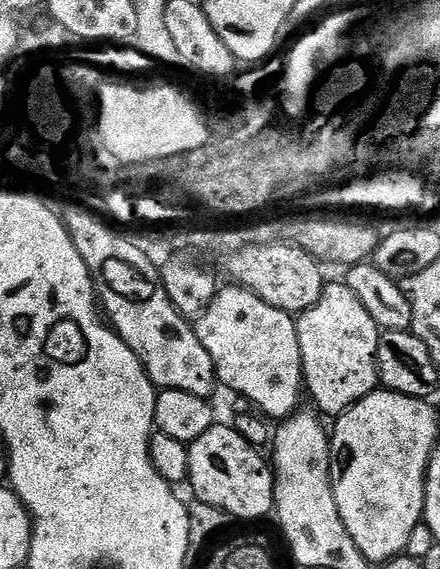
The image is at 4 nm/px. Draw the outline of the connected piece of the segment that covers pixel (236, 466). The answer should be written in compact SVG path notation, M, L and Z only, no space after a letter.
M216 422L188 446L188 470L193 499L224 510L235 521L262 520L275 511L274 470L269 459L254 448L229 423Z

